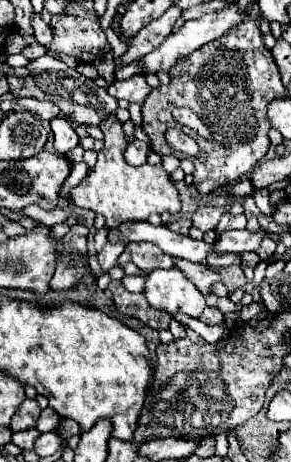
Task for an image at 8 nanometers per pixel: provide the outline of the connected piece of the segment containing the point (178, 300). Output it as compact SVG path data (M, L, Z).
M177 267L151 271L143 295L151 307L169 315L185 313L189 317L199 317L205 309L205 297Z

